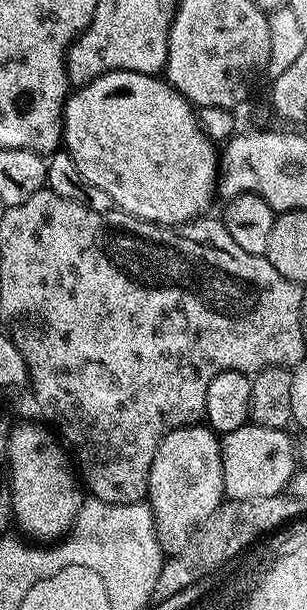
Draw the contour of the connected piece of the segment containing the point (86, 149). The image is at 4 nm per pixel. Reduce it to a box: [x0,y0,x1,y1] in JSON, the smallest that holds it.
[62,71,218,225]

